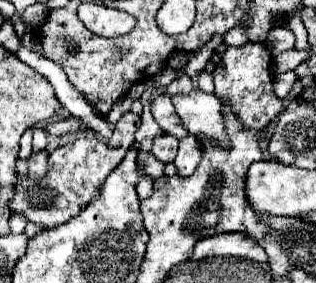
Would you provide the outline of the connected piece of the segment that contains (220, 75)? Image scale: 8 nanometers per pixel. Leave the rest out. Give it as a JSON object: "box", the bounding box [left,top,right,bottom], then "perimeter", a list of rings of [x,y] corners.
{"box":[214,42,284,130],"perimeter":[[[246,42],[244,46],[228,46],[222,64],[214,70],[214,94],[234,112],[234,116],[240,120],[242,128],[246,130],[262,130],[270,122],[278,120],[284,100],[280,100],[274,94],[272,82],[274,82],[274,72],[272,72],[272,54],[264,44],[258,42]]]}

